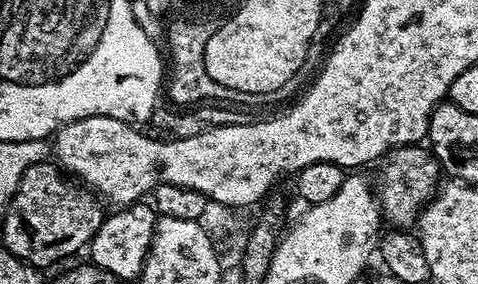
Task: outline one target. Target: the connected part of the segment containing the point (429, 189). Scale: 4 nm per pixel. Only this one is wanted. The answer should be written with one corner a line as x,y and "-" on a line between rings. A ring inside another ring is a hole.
425,146
394,148
380,161
381,173
375,179
381,215
386,225
397,230
409,230
416,225
422,209
439,191
443,173
432,151

